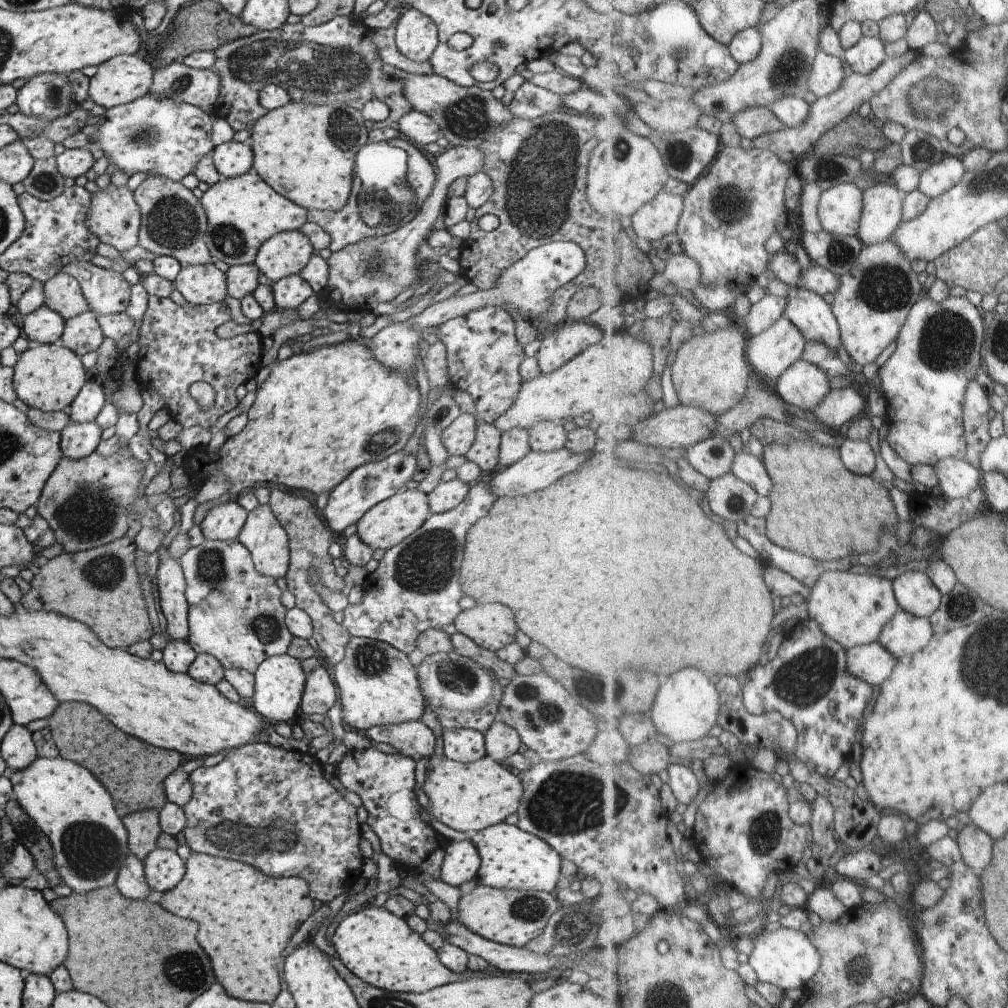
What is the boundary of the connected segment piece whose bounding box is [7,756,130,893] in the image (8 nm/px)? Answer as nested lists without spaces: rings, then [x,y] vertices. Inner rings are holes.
[[[38,756],[25,769],[7,774],[14,798],[50,839],[63,884],[79,893],[114,885],[130,852],[126,827],[109,790],[87,768],[60,756]]]

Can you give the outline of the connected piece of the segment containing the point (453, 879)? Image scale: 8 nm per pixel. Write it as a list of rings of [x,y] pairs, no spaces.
[[[470,839],[450,841],[441,862],[440,880],[459,887],[463,882],[476,878],[480,865],[480,853]]]

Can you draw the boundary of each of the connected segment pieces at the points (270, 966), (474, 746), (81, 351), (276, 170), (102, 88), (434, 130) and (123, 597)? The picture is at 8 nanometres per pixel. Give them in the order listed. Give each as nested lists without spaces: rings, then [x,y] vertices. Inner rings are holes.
[[[191,852],[185,860],[185,877],[172,889],[157,896],[160,906],[179,917],[200,924],[198,942],[212,960],[213,973],[224,990],[243,1001],[271,1005],[280,994],[280,958],[298,927],[314,912],[309,884],[298,877],[274,877],[242,861]]]
[[[451,728],[443,729],[443,756],[461,763],[474,762],[487,755],[485,734],[474,729]]]
[[[92,310],[65,320],[61,343],[79,358],[97,351],[104,339],[97,315]]]
[[[291,100],[259,118],[251,139],[253,169],[266,184],[307,211],[337,211],[348,202],[355,158],[369,142],[369,130],[360,111],[346,103],[307,105]]]
[[[142,54],[116,55],[99,64],[96,74],[89,78],[89,98],[107,109],[128,104],[149,93],[153,73],[152,64]]]
[[[410,111],[399,120],[399,132],[407,139],[425,147],[430,142],[436,142],[444,136],[433,118],[420,111]]]
[[[129,534],[111,543],[77,553],[62,553],[48,559],[46,564],[35,569],[31,589],[20,598],[19,606],[26,610],[56,611],[68,618],[83,622],[111,649],[127,649],[134,643],[148,641],[153,636],[153,624],[147,611],[141,587],[141,576],[137,571],[137,544]]]

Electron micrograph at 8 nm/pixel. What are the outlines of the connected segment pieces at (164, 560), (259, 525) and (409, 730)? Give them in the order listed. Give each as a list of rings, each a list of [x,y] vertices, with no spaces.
[[[161,546],[158,549],[159,565],[156,576],[156,585],[158,585],[158,594],[160,599],[160,610],[166,617],[166,630],[172,639],[179,639],[180,641],[186,640],[189,633],[189,622],[188,622],[188,601],[185,597],[185,576],[179,559],[175,559],[169,550]]]
[[[269,504],[248,512],[236,539],[250,551],[260,574],[274,580],[285,576],[289,569],[289,536]]]
[[[421,720],[410,721],[399,725],[370,727],[364,731],[364,734],[371,739],[374,744],[379,742],[391,744],[398,753],[402,753],[405,757],[410,757],[416,762],[418,762],[418,760],[424,760],[424,758],[432,762],[435,760],[436,737],[434,736],[434,732]]]

